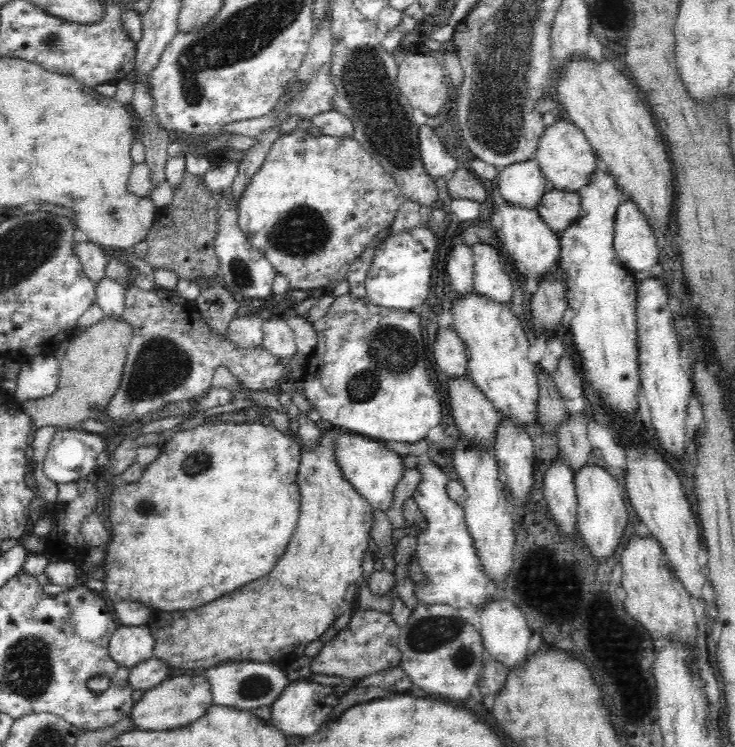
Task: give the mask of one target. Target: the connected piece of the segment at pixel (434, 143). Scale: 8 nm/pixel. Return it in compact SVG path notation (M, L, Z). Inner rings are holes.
M427 124L418 129L418 145L421 152L421 162L425 171L433 178L446 177L450 170L461 165L447 152L434 128Z

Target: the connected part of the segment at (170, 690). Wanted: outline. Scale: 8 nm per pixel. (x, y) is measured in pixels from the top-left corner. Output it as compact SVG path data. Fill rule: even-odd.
M176 675L163 680L157 687L147 689L137 696L130 710L130 721L136 729L150 728L156 730L172 730L178 726L186 726L198 720L213 704L210 696L210 683L200 675Z

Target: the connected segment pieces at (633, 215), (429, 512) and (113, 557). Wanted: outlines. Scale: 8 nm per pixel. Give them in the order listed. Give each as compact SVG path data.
M635 202L618 204L613 230L612 246L624 268L635 276L647 274L658 262L657 237Z
M421 460L416 469L421 474L421 481L413 497L422 515L426 517L426 528L417 536L416 560L432 584L416 586L416 598L421 605L438 604L454 608L480 606L487 602L490 589L486 585L486 573L474 548L463 507L446 495L446 482L450 478L430 460L427 463Z
M245 421L238 424L222 422L222 424L204 424L204 426L191 426L175 434L162 446L159 456L143 470L138 480L115 487L111 491L110 521L112 523L111 539L105 548L105 558L101 564L104 567L103 579L106 596L112 603L121 601L137 601L152 610L166 612L186 611L208 604L264 574L268 574L274 564L282 558L290 536L294 534L298 510L300 510L300 491L298 491L297 472L300 463L300 442L291 433L284 433L275 426L264 425L261 421Z

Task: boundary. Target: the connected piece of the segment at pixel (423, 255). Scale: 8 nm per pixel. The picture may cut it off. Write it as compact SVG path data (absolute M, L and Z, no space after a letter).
M413 228L392 236L373 256L365 280L367 298L376 306L398 311L421 306L430 292L430 272L436 244L438 240L428 228Z

